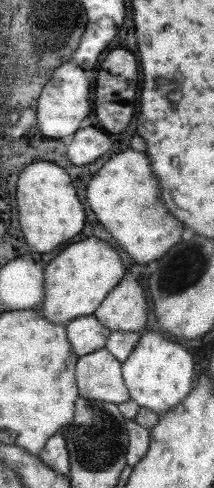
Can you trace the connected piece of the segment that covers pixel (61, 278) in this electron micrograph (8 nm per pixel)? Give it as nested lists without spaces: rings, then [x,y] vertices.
[[[86,238],[68,246],[54,262],[46,268],[46,298],[42,302],[40,316],[54,324],[67,325],[82,316],[95,315],[104,299],[120,284],[126,268],[120,254],[100,238]]]

